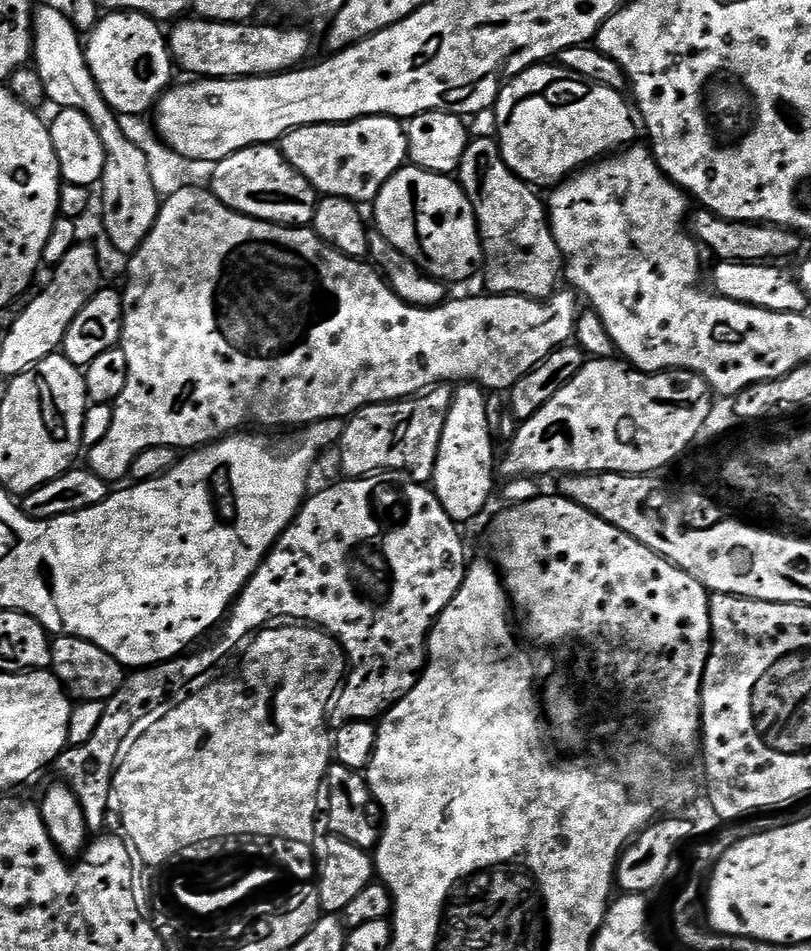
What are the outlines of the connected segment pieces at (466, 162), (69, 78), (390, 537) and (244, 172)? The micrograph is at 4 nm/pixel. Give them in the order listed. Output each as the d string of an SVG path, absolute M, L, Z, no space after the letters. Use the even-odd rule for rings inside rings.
M472 138L462 154L458 183L470 198L476 225L484 245L482 276L488 279L487 291L502 296L529 296L547 300L557 291L565 271L564 257L552 236L545 201L536 197L537 189L520 180L506 166L500 145L493 138Z
M44 4L32 13L32 54L34 67L46 86L46 94L57 109L77 108L94 125L102 138L106 150L104 178L98 185L98 208L104 211L104 236L106 240L127 254L134 253L146 242L146 234L154 226L160 213L162 198L155 192L150 172L150 156L143 152L124 133L121 117L102 98L94 74L90 74L88 60L84 56L86 47L81 33L72 24L72 17L60 8Z
M383 471L371 476L344 478L341 481L341 484L332 484L329 488L322 489L321 492L313 491L305 499L292 525L280 535L278 542L268 552L268 557L261 562L256 573L249 578L248 585L236 597L222 624L224 636L218 637L209 648L204 648L201 652L192 650L187 654L178 655L172 660L163 660L160 664L153 664L151 668L137 668L129 671L124 677L118 694L111 696L105 703L102 723L98 726L98 730L94 730L93 736L87 742L65 748L64 753L56 759L54 765L55 771L60 771L59 779L74 790L74 794L84 811L84 817L86 818L89 829L100 830L96 828L103 826L104 815L108 812L108 804L110 808L110 801L114 796L112 791L112 777L116 774L116 765L119 764L120 757L129 741L165 707L164 699L167 698L168 691L171 688L180 688L183 684L188 684L191 680L198 679L203 674L204 668L214 667L223 656L230 655L236 647L239 649L249 637L259 632L261 628L269 627L273 622L283 620L288 622L303 622L309 626L323 628L344 649L344 655L347 663L350 665L350 671L347 673L346 683L339 693L338 702L333 703L330 708L330 720L333 725L349 724L352 720L375 721L377 718L383 717L384 713L389 712L399 700L406 698L406 694L410 694L410 690L414 690L414 686L420 681L420 676L424 672L424 665L428 655L428 634L431 632L437 618L442 614L442 610L446 610L446 606L454 598L454 594L458 594L458 590L464 581L464 573L470 563L469 557L464 557L464 540L460 537L461 529L458 527L456 521L450 518L450 514L446 514L446 510L442 510L442 502L438 502L438 498L434 495L428 484L420 484L416 480L413 480L411 476L405 476L403 472Z
M255 144L253 148L238 150L230 154L230 158L218 161L217 170L210 183L210 191L226 207L233 208L235 212L241 212L259 220L268 220L272 224L311 225L318 203L318 193L312 187L312 183L298 170L294 170L294 166L290 166L287 158L280 153L279 147L271 144Z

